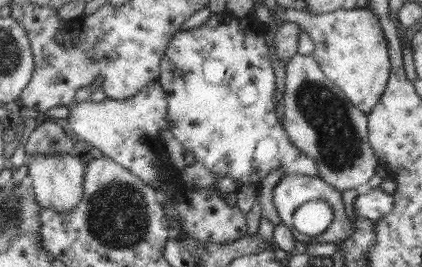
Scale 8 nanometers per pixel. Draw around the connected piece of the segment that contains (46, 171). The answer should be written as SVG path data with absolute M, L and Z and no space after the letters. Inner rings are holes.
M32 155L25 159L27 175L32 178L35 199L41 208L51 208L56 212L70 212L78 206L83 195L83 180L86 166L78 157L61 155Z

